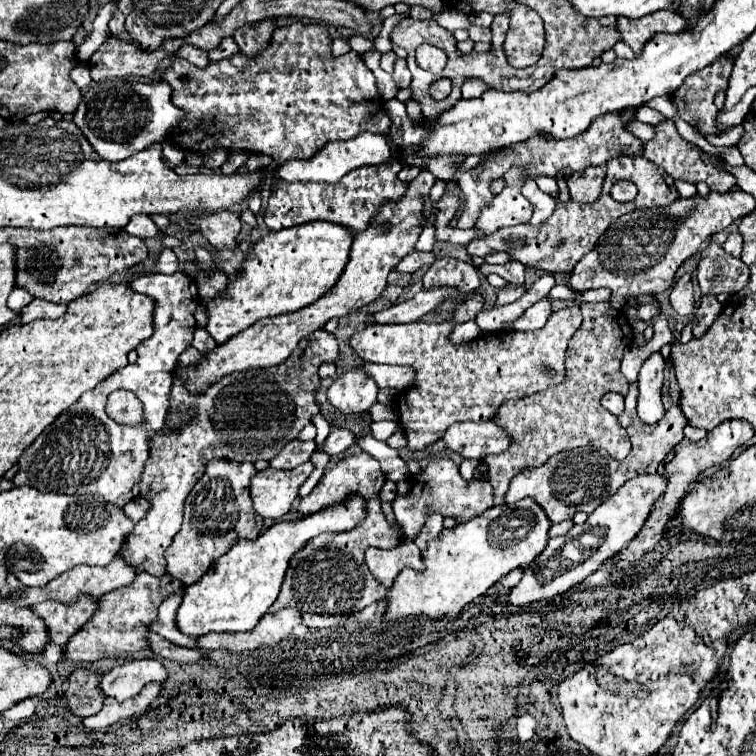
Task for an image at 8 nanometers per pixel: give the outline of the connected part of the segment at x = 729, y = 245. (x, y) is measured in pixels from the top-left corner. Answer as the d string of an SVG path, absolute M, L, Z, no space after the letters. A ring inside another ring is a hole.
M733 231L727 241L723 243L723 249L731 255L731 257L741 257L741 251L743 251L743 237L739 231Z

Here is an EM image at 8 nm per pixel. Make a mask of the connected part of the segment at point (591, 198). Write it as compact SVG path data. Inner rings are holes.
M603 165L583 169L583 173L573 173L567 179L571 199L577 203L595 203L601 195L603 179L605 179L605 167Z

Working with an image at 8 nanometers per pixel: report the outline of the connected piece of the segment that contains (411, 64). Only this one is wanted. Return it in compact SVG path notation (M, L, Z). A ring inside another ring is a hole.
M405 17L397 27L391 31L391 41L407 51L407 67L413 75L411 91L415 99L415 49L421 43L435 45L439 49L455 49L455 39L451 33L445 33L443 27L439 27L435 21L417 21L411 17Z

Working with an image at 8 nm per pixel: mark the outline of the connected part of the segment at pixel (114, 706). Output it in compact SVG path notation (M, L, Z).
M149 683L135 697L131 697L127 701L121 701L121 703L117 699L113 699L113 697L107 697L103 709L97 715L85 717L83 725L87 729L91 729L91 731L101 731L101 729L107 729L109 725L113 725L113 723L117 723L121 719L143 713L149 707L149 703L159 695L161 687L163 687L163 683Z

